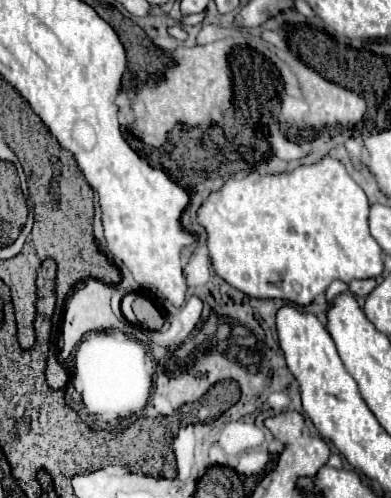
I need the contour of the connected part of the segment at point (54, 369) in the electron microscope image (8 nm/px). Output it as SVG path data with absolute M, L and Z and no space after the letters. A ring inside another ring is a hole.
M47 364L45 376L47 376L47 384L51 388L63 388L67 384L67 372L61 364Z

